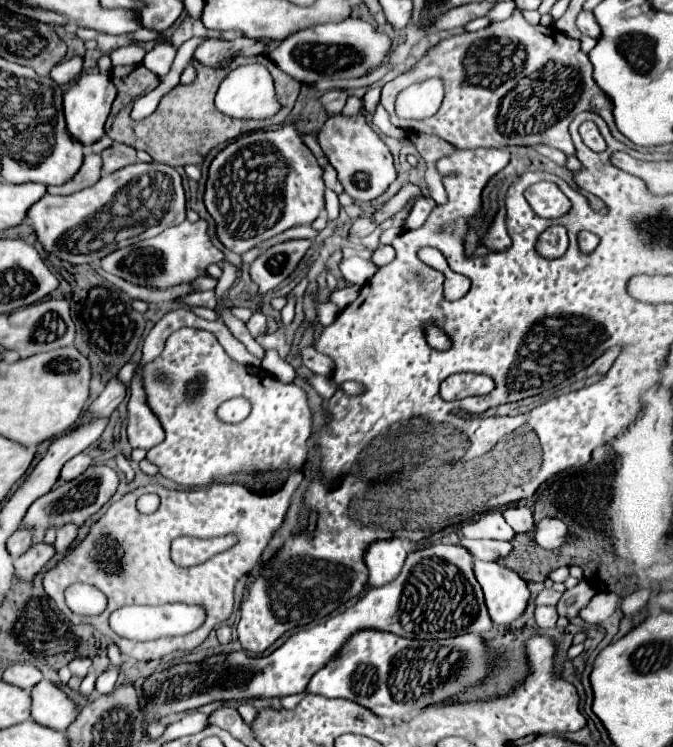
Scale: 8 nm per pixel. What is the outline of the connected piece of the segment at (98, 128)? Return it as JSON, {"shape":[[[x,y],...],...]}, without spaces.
{"shape":[[[87,72],[87,74],[81,74],[77,80],[73,80],[63,94],[63,108],[65,108],[65,120],[69,126],[69,134],[77,138],[79,142],[83,142],[85,146],[97,142],[105,134],[103,124],[111,112],[111,104],[115,96],[117,96],[115,84],[111,82],[107,74]]]}

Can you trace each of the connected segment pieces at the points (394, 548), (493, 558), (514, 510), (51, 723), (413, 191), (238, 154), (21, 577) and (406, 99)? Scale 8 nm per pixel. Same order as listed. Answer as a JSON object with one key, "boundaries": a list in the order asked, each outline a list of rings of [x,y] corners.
{"boundaries":[[[[399,538],[371,544],[365,554],[365,564],[369,568],[369,586],[383,586],[391,582],[401,572],[405,558],[407,548],[405,542]]],[[[461,538],[461,546],[465,546],[477,560],[485,560],[485,562],[497,562],[499,558],[507,558],[511,554],[511,542],[501,542],[501,540]]],[[[517,504],[517,506],[511,506],[503,512],[507,524],[517,532],[517,534],[523,534],[523,532],[529,532],[535,528],[533,524],[533,514],[531,514],[531,508],[527,508],[525,504]]],[[[41,680],[31,690],[31,718],[53,730],[67,730],[77,716],[77,704],[51,680]]],[[[405,184],[385,206],[381,206],[379,212],[373,214],[373,222],[375,222],[375,224],[383,224],[387,218],[391,218],[391,216],[393,216],[395,212],[399,212],[411,198],[415,198],[415,196],[419,196],[419,194],[421,194],[419,186],[415,186],[415,184]]],[[[295,124],[237,138],[237,144],[229,144],[211,162],[205,190],[205,206],[217,222],[219,240],[243,254],[293,226],[311,224],[325,208],[321,176],[323,170]]],[[[35,544],[33,548],[29,548],[23,556],[19,556],[13,566],[15,566],[15,576],[19,582],[31,582],[33,576],[37,576],[41,572],[41,568],[53,558],[55,548],[47,546],[47,544]]],[[[425,80],[421,84],[413,84],[403,90],[397,98],[397,114],[401,118],[429,118],[439,110],[443,100],[443,82],[441,80]]]]}

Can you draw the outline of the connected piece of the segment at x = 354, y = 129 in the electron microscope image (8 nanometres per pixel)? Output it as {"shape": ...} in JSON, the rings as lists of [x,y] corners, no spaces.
{"shape":[[[335,114],[327,118],[317,134],[317,142],[325,152],[325,156],[329,158],[329,164],[337,170],[337,178],[343,184],[343,190],[355,202],[375,200],[397,178],[389,148],[383,144],[379,134],[367,124],[367,120],[361,114],[355,116]]]}

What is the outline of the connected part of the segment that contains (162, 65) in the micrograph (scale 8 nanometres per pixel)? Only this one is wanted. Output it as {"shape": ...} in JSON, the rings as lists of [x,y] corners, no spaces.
{"shape":[[[161,42],[147,52],[143,66],[147,66],[151,72],[155,72],[159,78],[163,78],[171,70],[175,54],[177,54],[177,48],[171,42]]]}

